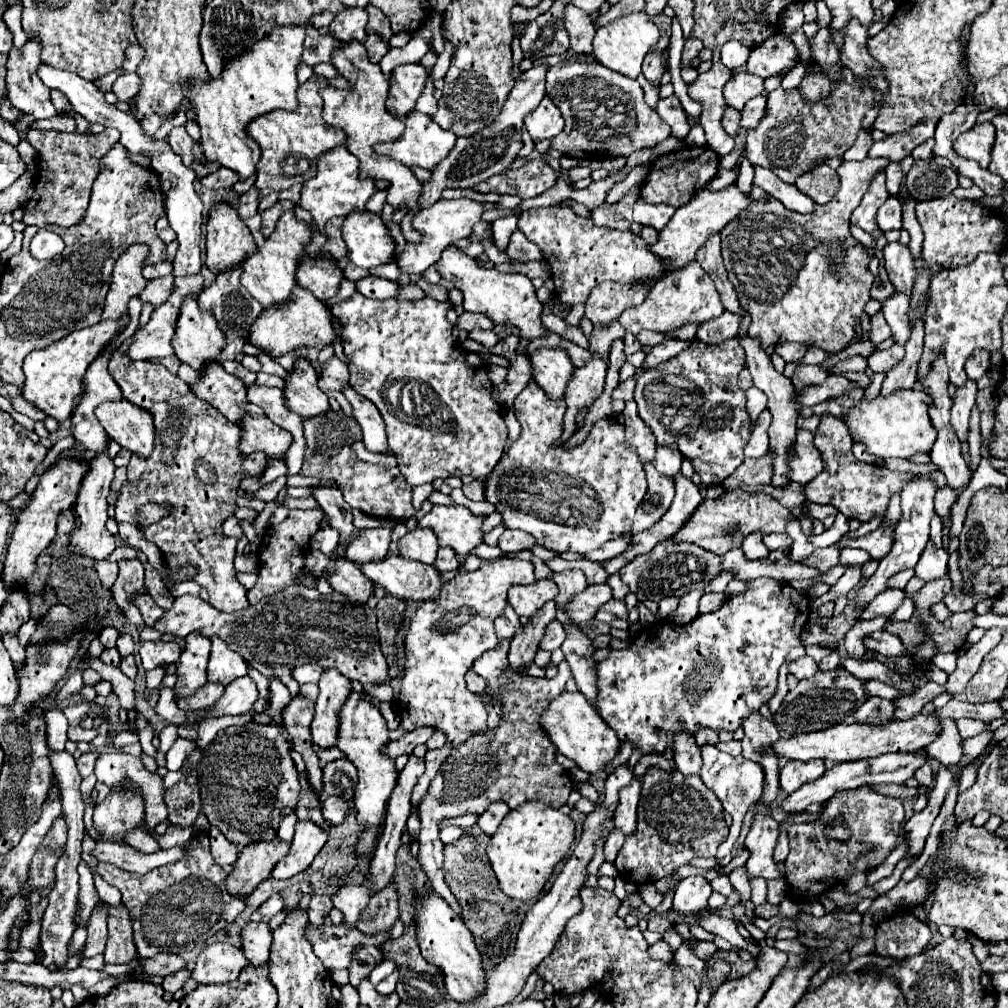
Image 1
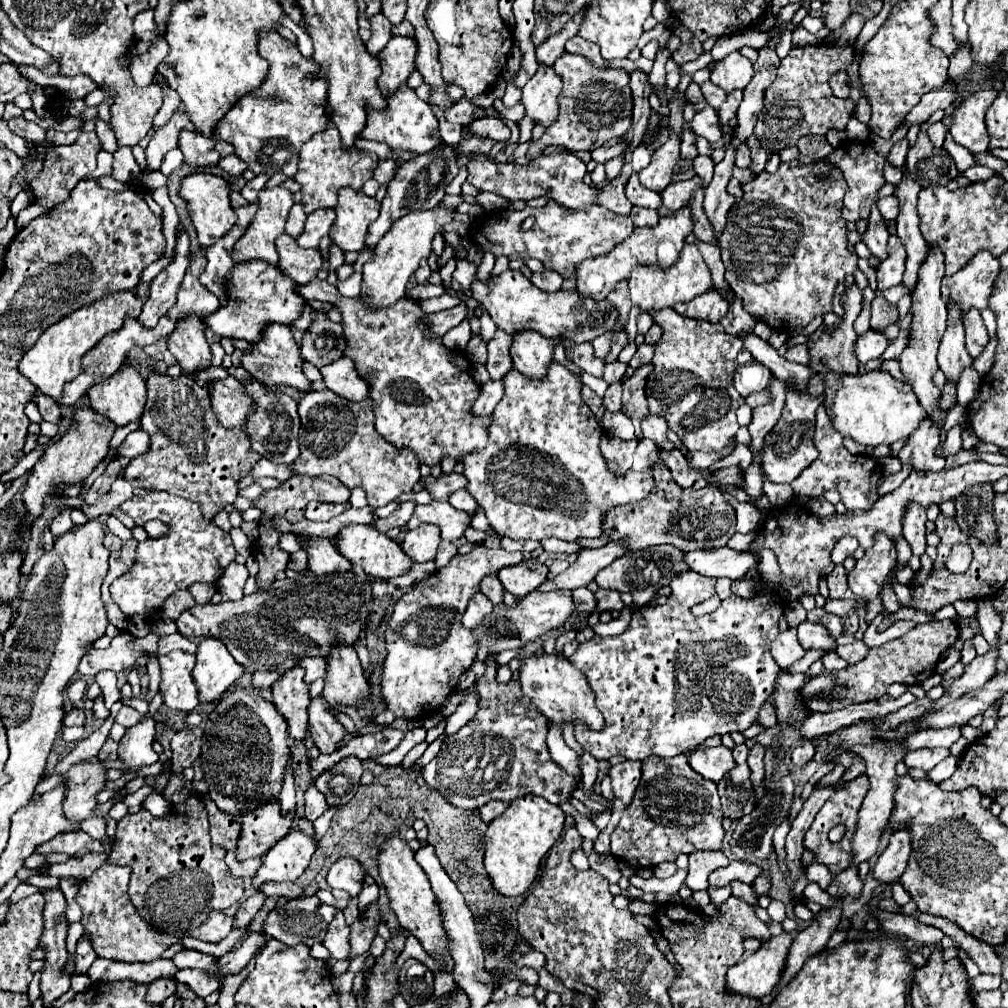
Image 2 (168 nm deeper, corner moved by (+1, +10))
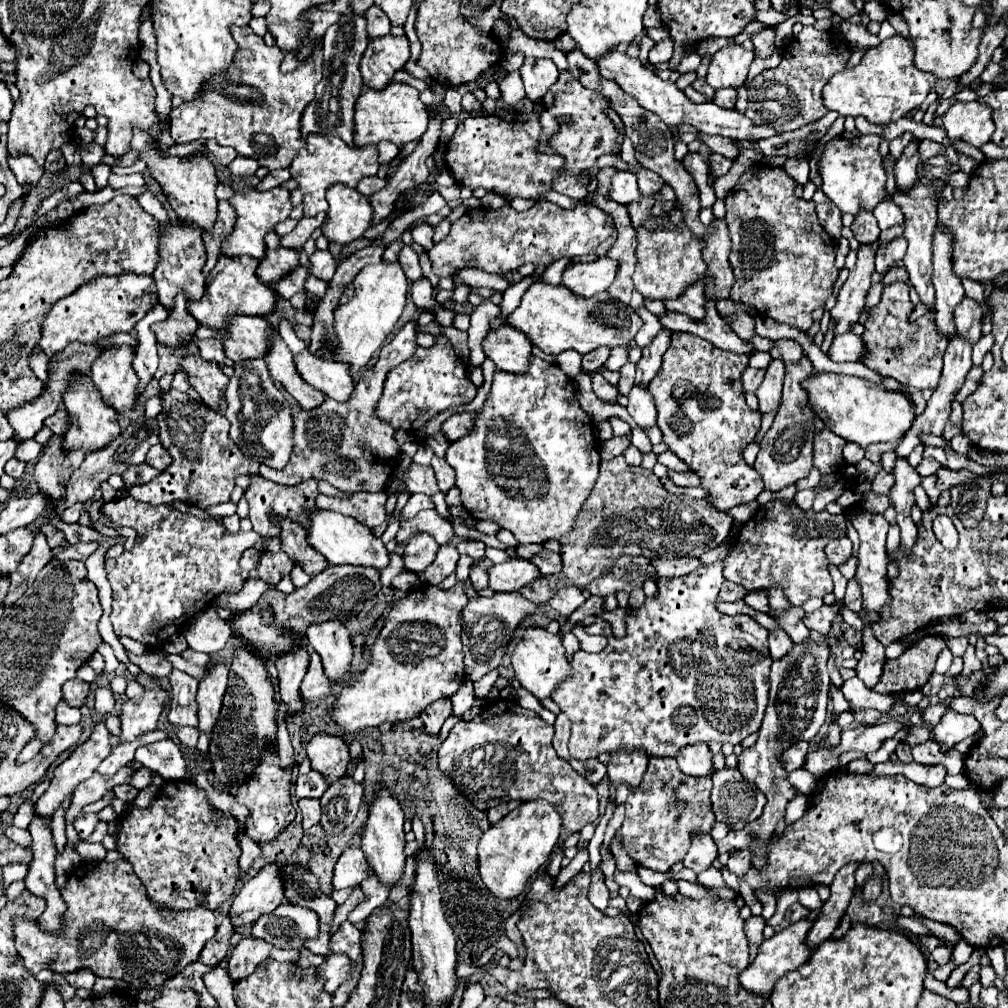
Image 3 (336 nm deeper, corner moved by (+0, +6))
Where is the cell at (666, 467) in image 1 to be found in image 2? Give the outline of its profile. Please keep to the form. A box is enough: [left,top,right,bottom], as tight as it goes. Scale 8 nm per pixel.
[641,414,669,444]

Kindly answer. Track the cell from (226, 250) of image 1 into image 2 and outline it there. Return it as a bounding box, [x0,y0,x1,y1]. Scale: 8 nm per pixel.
[179,172,235,248]

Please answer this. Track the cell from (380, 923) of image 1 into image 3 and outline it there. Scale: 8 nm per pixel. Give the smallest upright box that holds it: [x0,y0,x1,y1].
[316,954,350,994]

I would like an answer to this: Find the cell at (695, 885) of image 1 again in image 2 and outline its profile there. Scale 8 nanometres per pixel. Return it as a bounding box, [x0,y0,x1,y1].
[685,850,729,892]

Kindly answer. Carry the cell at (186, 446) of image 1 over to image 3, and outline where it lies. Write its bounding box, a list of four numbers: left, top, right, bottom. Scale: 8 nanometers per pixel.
[128,390,260,508]

